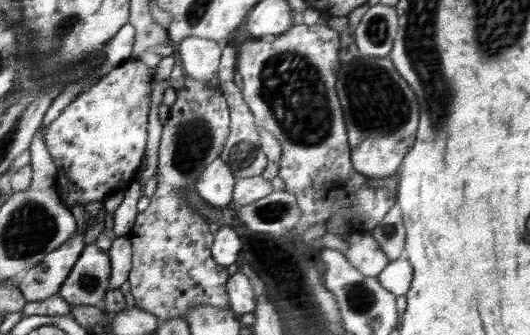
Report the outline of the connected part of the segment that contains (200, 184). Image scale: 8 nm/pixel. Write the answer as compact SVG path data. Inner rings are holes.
M219 157L214 159L197 178L196 192L205 202L220 207L231 206L236 178Z

